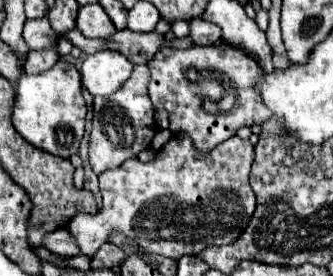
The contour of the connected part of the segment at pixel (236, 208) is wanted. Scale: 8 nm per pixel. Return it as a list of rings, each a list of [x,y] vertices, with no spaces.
[[[176,134],[164,144],[154,160],[140,162],[138,158],[130,158],[122,166],[102,172],[102,208],[96,214],[76,214],[76,218],[72,218],[68,224],[70,232],[80,244],[82,254],[86,256],[94,256],[94,252],[108,242],[114,230],[122,230],[126,238],[136,240],[136,244],[144,252],[166,256],[172,260],[178,260],[186,254],[198,254],[208,246],[230,244],[246,230],[256,210],[256,198],[248,184],[252,162],[254,146],[238,136],[232,136],[226,142],[218,144],[210,154],[202,154],[188,134]]]

